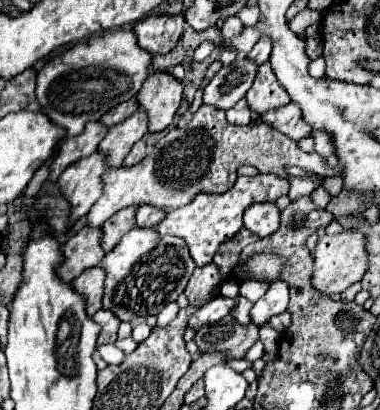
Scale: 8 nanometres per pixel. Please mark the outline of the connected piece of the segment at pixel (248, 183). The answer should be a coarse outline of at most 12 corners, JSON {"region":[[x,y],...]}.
{"region":[[277,175],[237,177],[221,195],[169,211],[159,235],[183,237],[193,261],[213,261],[257,201],[287,195]]}

